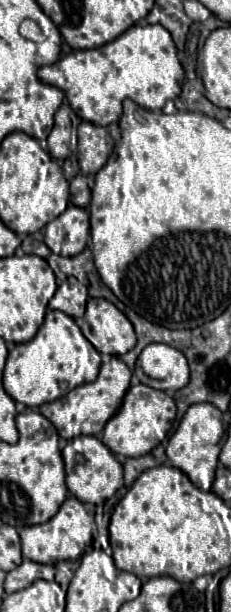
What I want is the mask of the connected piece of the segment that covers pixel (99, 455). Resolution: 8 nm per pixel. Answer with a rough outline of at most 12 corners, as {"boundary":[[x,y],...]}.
{"boundary":[[98,437],[62,449],[66,487],[102,505],[124,485],[122,465]]}

